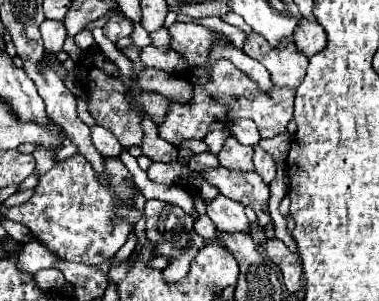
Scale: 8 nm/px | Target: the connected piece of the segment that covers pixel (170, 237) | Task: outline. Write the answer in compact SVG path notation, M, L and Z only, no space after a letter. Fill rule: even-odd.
M146 201L144 213L146 213L146 237L158 243L158 255L170 259L170 267L164 269L164 275L166 279L170 279L170 283L174 283L174 279L182 279L182 275L186 275L190 261L204 247L204 239L194 231L194 219L172 203Z

